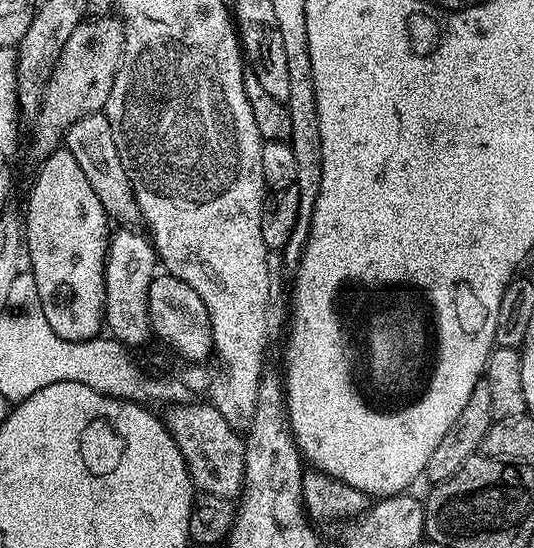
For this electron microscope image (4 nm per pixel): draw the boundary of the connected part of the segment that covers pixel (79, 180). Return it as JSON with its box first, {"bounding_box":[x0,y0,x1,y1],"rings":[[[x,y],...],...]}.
{"bounding_box":[24,148,112,342],"rings":[[[65,148],[54,150],[37,169],[30,199],[24,207],[28,270],[36,280],[36,292],[40,292],[44,316],[48,316],[52,330],[66,340],[88,342],[103,333],[106,321],[106,253],[110,247],[112,222],[72,152]]]}

